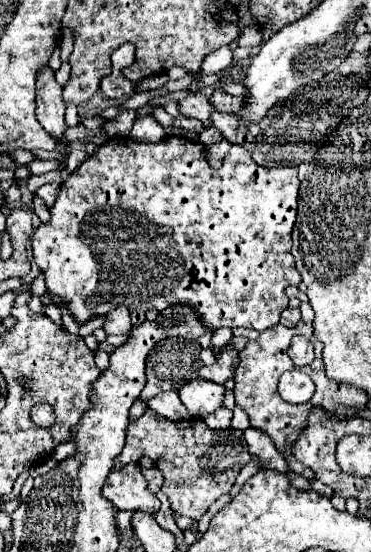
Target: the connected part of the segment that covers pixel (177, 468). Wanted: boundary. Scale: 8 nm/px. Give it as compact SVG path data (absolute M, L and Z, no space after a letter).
M139 417L129 425L127 443L121 455L115 459L115 467L121 469L129 463L139 463L141 457L153 459L155 467L163 473L161 491L169 497L173 511L193 521L199 521L213 501L231 491L241 467L251 461L243 431L231 427L213 431L201 419L185 419L173 423L167 419L159 421L151 417Z

